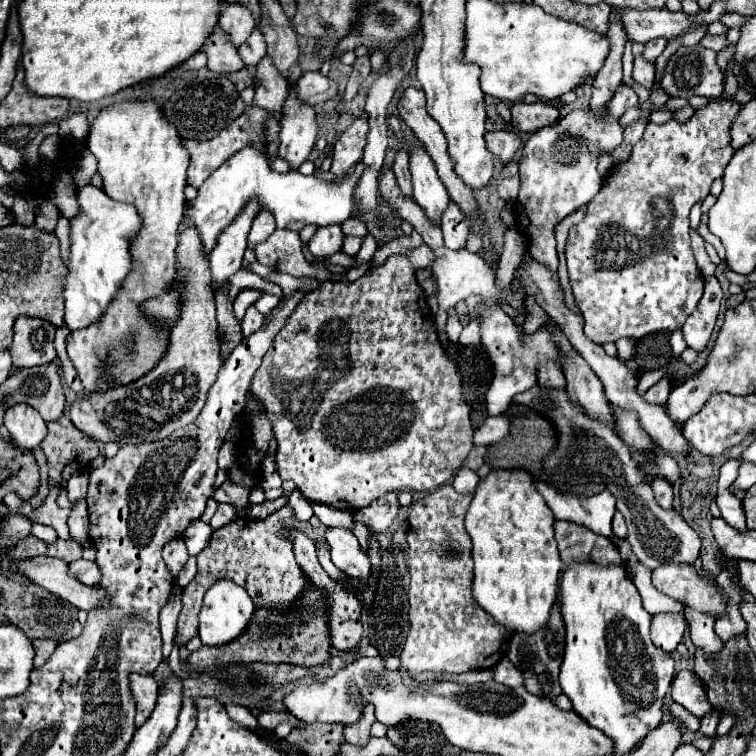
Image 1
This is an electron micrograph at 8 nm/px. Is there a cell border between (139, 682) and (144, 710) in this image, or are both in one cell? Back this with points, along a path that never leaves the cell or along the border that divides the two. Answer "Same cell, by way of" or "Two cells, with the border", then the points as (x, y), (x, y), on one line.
Same cell, by way of (139, 696)

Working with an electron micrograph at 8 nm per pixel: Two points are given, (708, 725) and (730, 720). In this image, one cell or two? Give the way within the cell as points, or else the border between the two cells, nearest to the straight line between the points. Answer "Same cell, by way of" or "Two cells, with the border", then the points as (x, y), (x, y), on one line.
Two cells, with the border (716, 737), (718, 723), (723, 714)

